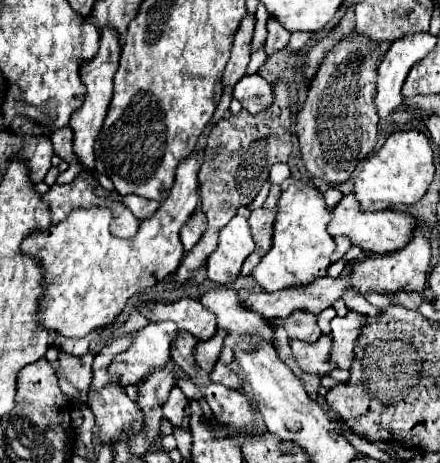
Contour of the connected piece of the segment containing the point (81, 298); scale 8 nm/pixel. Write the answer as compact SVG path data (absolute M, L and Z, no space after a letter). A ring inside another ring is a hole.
M199 151L179 163L169 197L161 201L151 217L141 221L137 235L129 239L111 235L109 223L113 213L109 207L77 207L61 223L45 231L37 229L29 233L21 243L21 251L37 257L45 269L47 293L41 301L41 325L45 329L65 337L85 337L97 327L107 327L115 321L131 295L153 287L179 267L183 257L179 229L199 203L197 175L204 156L204 151Z

